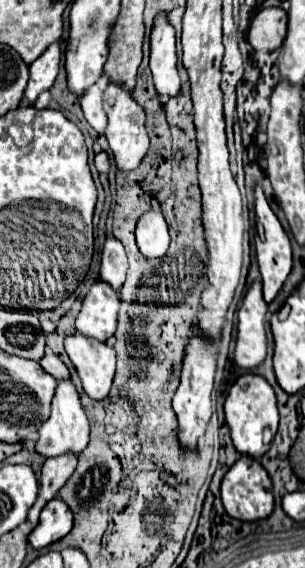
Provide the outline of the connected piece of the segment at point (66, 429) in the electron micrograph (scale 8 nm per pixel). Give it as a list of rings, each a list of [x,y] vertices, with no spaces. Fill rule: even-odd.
[[[71,379],[59,381],[53,403],[51,403],[51,415],[49,415],[47,423],[43,423],[39,433],[41,433],[41,437],[35,443],[35,451],[45,459],[59,457],[65,453],[81,455],[81,451],[87,447],[87,443],[89,443],[89,421],[87,421],[87,415],[79,403],[79,395],[77,395],[77,389],[71,383]]]

